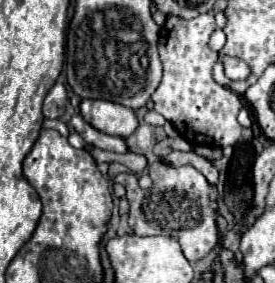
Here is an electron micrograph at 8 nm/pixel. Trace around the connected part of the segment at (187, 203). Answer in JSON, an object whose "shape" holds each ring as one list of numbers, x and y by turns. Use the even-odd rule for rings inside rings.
{"shape":[[154,161,148,165,152,177,150,189,138,187,138,177,134,173,122,173,116,177,116,183,122,183,126,189,126,199,130,203,130,227,136,235,174,235,178,237,182,251,188,261,198,261,206,257,218,243,218,203,212,199,210,183,194,167,172,167,168,163]]}

